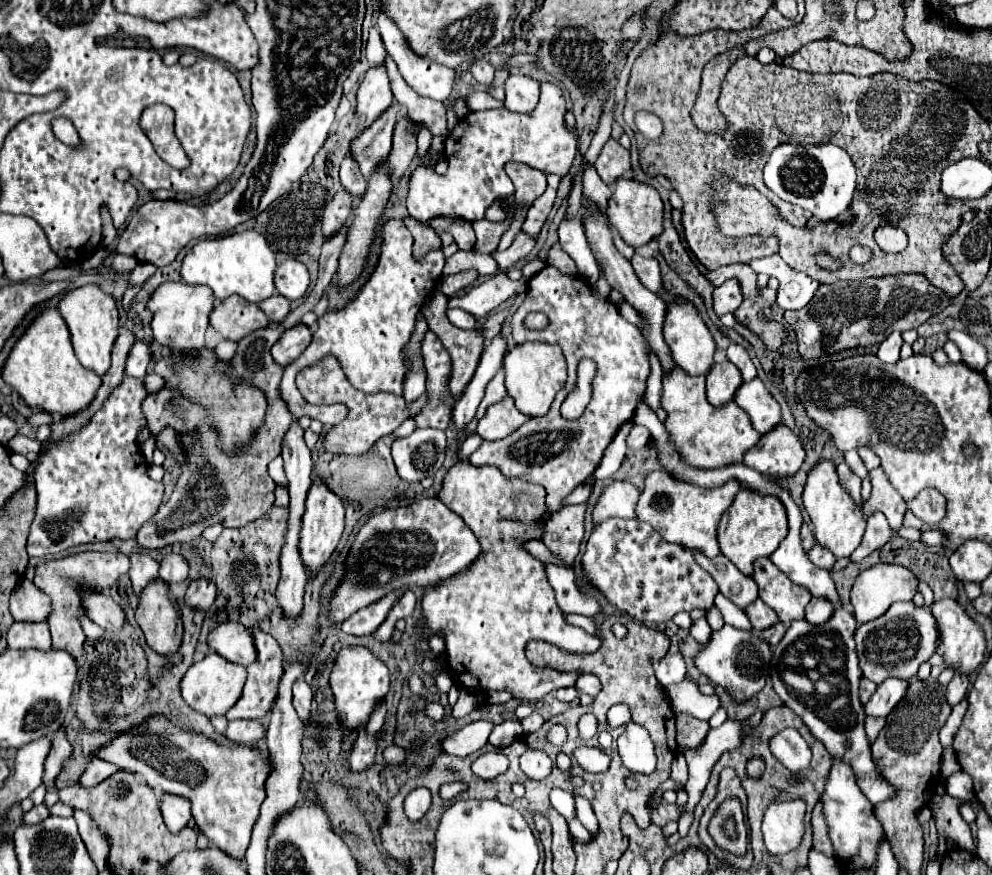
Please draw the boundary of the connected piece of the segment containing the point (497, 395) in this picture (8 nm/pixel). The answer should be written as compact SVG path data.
M500 371L486 387L486 393L484 393L484 399L478 407L478 413L476 413L476 419L482 419L482 415L486 415L486 407L502 401L506 397L506 387L504 387L504 371Z

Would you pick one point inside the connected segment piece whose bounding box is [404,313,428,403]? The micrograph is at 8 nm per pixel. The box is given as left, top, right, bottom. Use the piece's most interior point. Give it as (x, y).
(415, 384)

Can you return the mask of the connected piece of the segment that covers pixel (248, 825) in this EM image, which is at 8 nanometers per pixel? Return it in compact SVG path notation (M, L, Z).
M152 715L142 725L122 731L108 745L94 753L124 771L144 777L152 789L188 797L196 825L210 839L210 845L232 857L244 857L258 811L266 799L264 783L270 775L270 757L260 747L220 745L202 733L178 727L164 715Z

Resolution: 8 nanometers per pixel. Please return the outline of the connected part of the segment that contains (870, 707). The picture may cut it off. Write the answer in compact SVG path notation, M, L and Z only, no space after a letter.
M886 679L878 685L876 693L870 697L870 701L864 705L866 717L886 717L894 705L904 697L908 689L908 681L902 679Z

